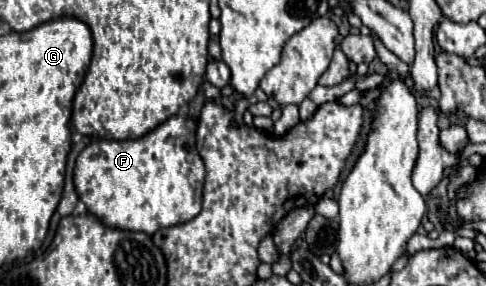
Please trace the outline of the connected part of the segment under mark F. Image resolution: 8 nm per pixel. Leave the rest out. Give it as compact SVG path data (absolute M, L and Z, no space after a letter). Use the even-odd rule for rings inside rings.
M172 116L166 122L158 124L154 130L150 130L148 134L144 134L142 138L136 138L136 140L94 140L90 146L86 146L76 160L74 184L76 184L78 196L86 204L88 212L96 214L106 226L114 226L114 228L120 228L120 230L138 230L138 232L146 232L146 234L154 234L160 228L168 228L168 226L176 226L176 224L184 224L184 222L194 220L200 214L200 208L202 208L202 184L204 184L204 176L206 176L204 162L202 162L202 158L200 158L200 154L196 152L196 146L194 146L196 128L198 128L198 122L194 118Z

